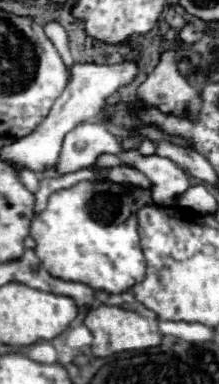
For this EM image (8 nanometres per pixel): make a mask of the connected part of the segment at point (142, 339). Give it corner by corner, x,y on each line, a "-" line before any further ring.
105,304
89,308
83,324
93,334
91,350
95,356
111,356
111,354
127,352
127,350
143,350
143,348
159,346
159,342
161,342
161,332
159,332
155,320
149,320
149,318
145,318
133,310
125,310
125,308
115,308
115,306
105,306

